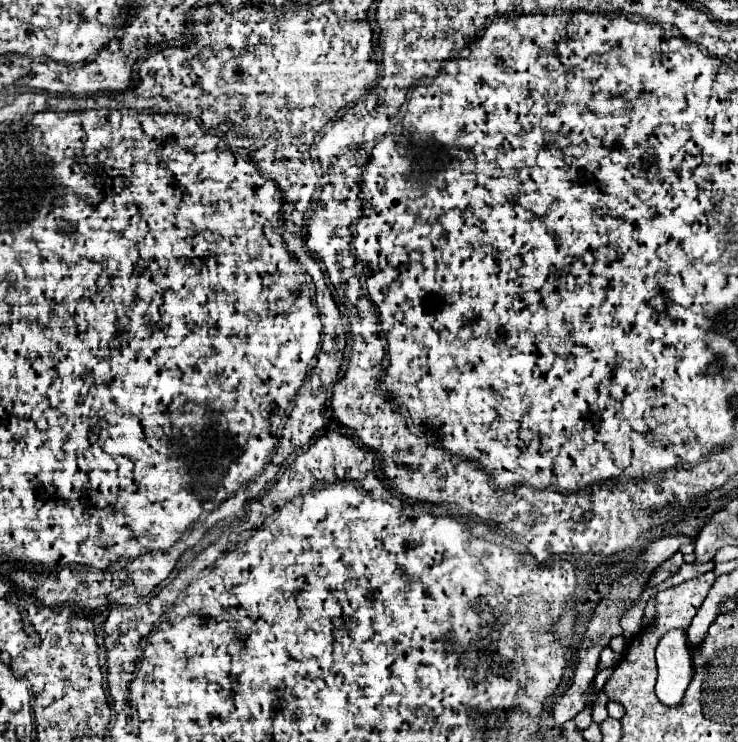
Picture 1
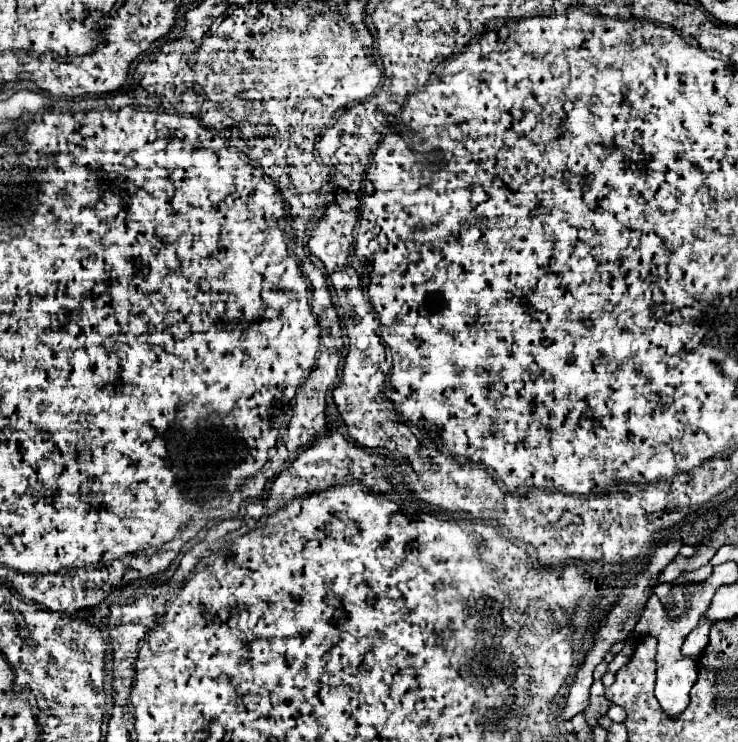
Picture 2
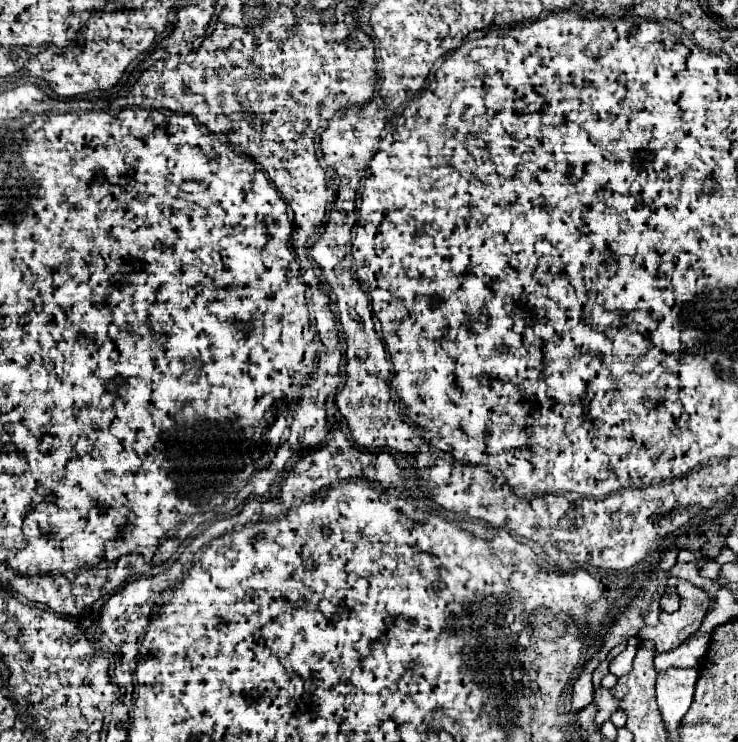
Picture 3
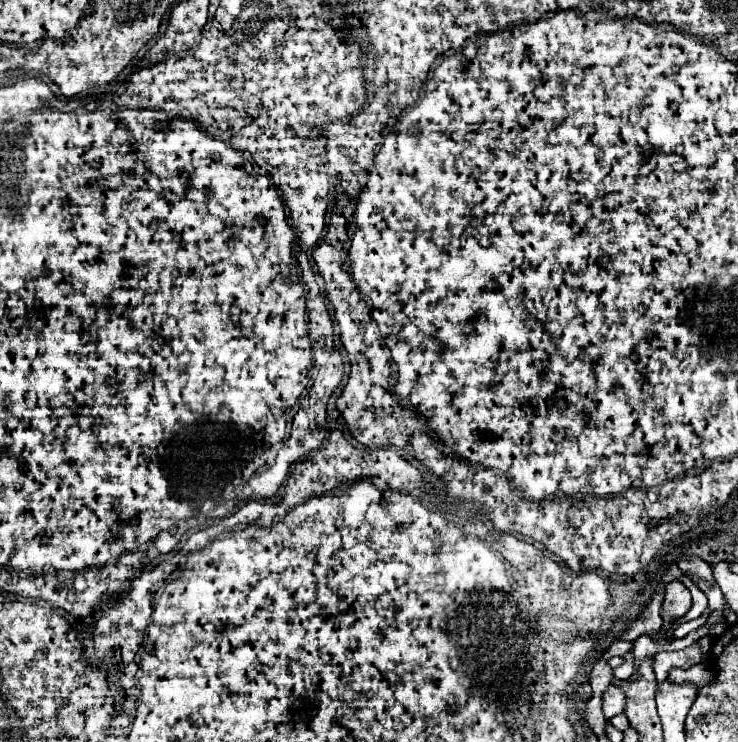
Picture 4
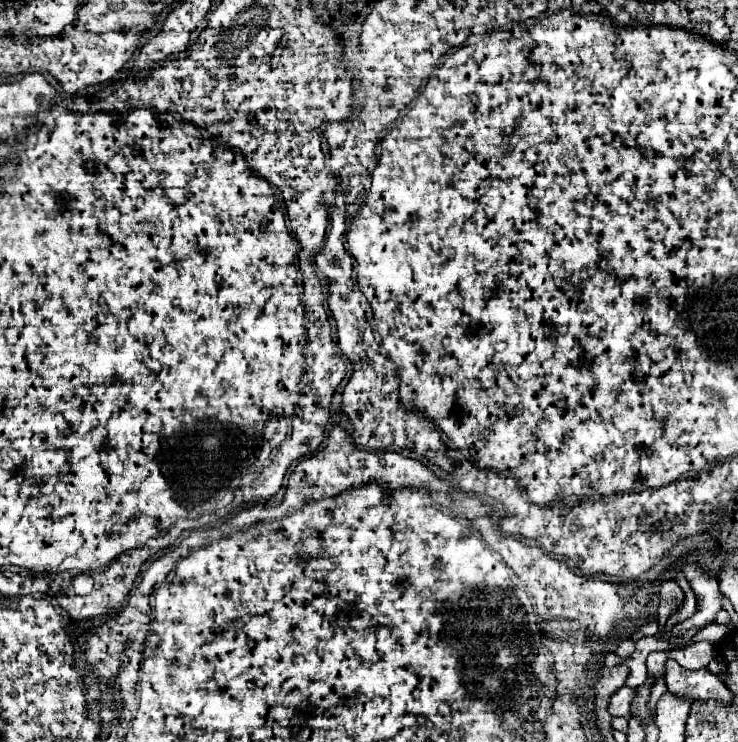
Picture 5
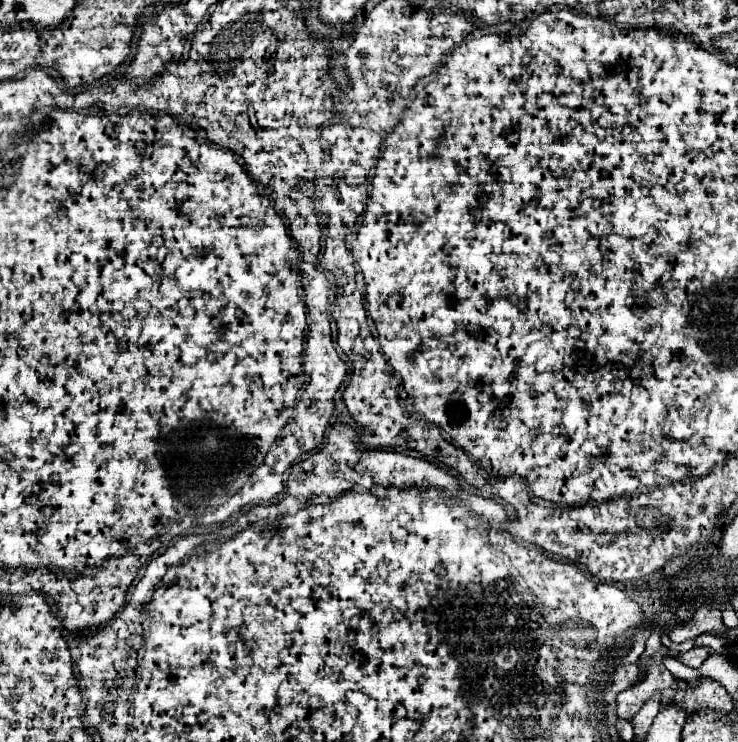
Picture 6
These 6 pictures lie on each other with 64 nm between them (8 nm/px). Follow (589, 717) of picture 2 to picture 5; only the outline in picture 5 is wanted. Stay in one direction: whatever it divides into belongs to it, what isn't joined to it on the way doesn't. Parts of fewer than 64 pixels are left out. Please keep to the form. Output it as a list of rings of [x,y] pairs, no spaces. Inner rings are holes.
[[[620,688],[616,690],[608,700],[608,712],[612,716],[626,716],[626,710],[630,710],[630,702],[634,696],[634,688]]]

